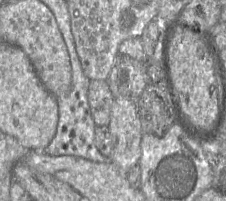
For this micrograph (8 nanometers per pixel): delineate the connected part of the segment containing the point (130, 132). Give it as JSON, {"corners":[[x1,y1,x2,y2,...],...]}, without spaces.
{"corners":[[125,97,114,98,109,129,113,136,110,161,122,172,139,163,143,131,138,116,137,101]]}

